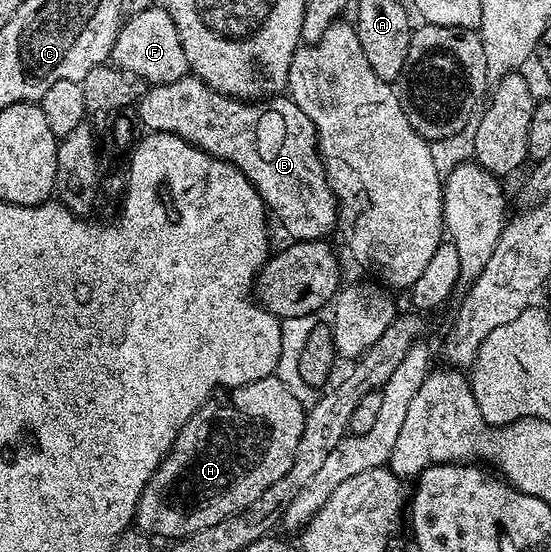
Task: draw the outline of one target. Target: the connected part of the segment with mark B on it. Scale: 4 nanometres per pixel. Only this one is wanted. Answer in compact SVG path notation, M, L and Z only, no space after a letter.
M189 75L182 79L174 79L174 83L162 83L145 88L138 98L134 113L140 116L145 130L153 133L173 133L189 141L191 145L217 157L228 161L250 179L250 183L259 191L269 210L276 212L278 220L284 224L289 238L298 241L319 241L327 238L328 232L336 225L336 204L338 198L332 192L328 183L328 176L324 173L324 163L320 156L316 140L316 125L293 103L291 96L277 95L267 99L241 99L227 97L217 89L211 89L203 79Z

